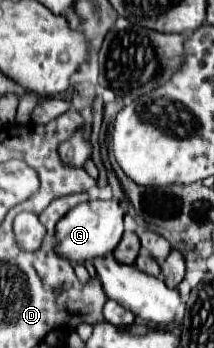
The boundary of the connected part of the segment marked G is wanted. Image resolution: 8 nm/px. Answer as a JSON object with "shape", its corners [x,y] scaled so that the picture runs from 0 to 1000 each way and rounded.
{"shape":[[[407,575],[350,592],[266,644],[266,724],[341,759],[435,747],[444,736],[509,736],[575,678],[575,598],[547,575]]]}

